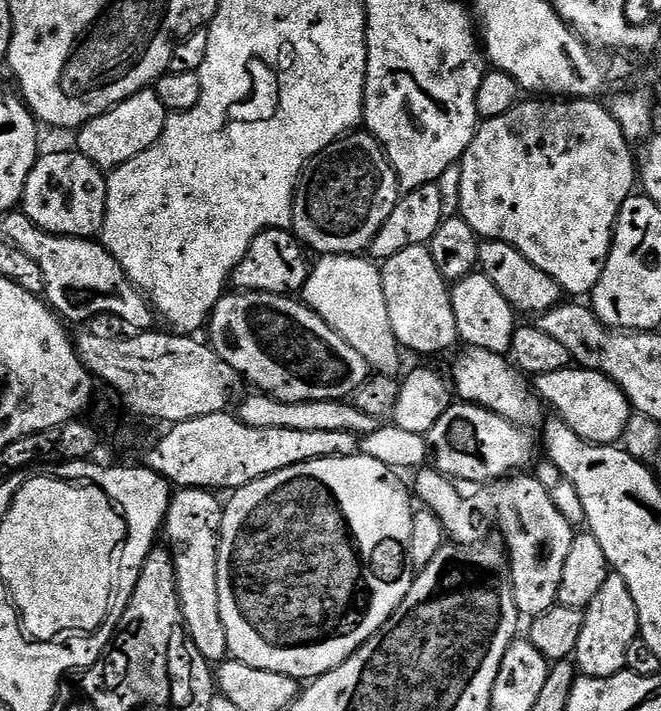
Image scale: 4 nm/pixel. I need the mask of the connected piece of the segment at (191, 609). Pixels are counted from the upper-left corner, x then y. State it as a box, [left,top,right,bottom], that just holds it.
[163,488,230,662]

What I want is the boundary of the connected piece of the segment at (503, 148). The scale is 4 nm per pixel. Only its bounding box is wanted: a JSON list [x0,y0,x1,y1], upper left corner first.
[458,98,638,298]

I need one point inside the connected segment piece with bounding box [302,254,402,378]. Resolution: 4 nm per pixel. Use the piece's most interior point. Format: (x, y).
(346, 292)

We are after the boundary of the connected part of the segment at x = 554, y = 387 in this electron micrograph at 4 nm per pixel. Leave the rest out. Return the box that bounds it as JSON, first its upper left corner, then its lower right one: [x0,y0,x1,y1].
[533,366,634,445]

